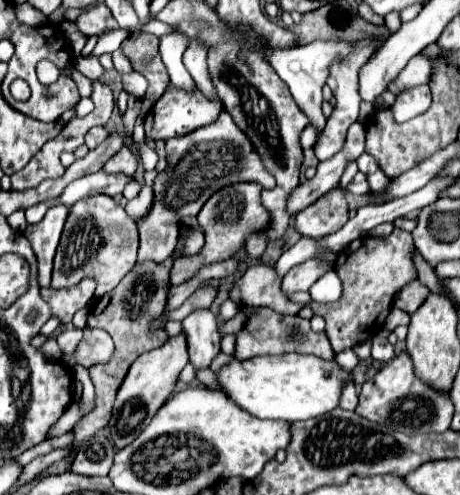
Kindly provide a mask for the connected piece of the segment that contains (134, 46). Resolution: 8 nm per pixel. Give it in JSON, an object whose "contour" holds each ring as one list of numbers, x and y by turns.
{"contour":[[136,31,128,39,124,39,120,45,122,53,130,59,132,69,142,73,148,81,146,95,142,97,142,111,148,111,160,99,160,95,166,91,170,83,168,71,160,57,158,43,160,39,156,35]]}

